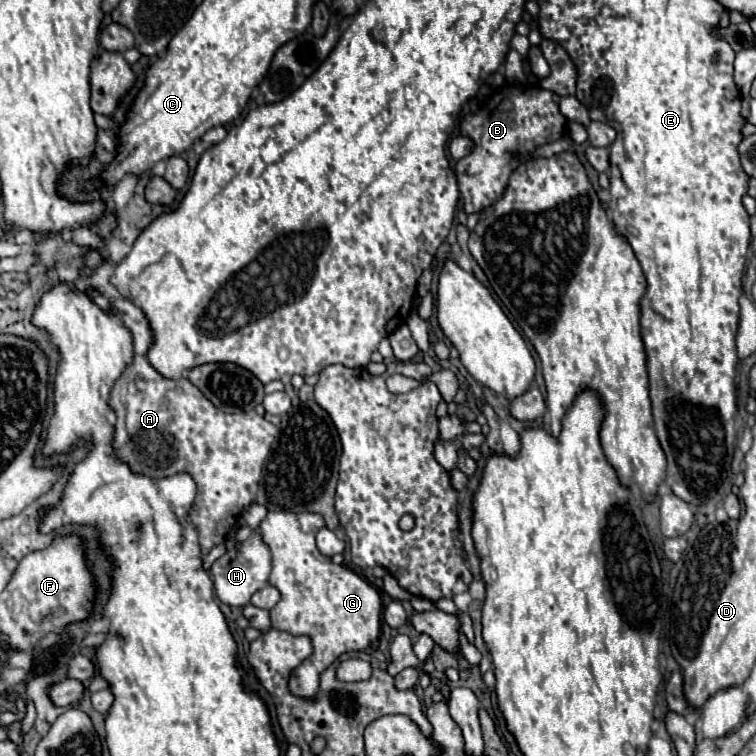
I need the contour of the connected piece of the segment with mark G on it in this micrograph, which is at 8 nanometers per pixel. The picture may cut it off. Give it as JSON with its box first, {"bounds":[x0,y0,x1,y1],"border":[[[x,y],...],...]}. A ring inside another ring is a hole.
{"bounds":[260,512,382,696],"border":[[[268,512],[260,522],[264,542],[272,550],[270,584],[282,594],[280,602],[270,610],[272,628],[286,630],[290,634],[306,634],[312,638],[314,652],[304,660],[290,676],[290,690],[296,696],[314,696],[318,690],[318,676],[326,666],[336,662],[344,652],[366,650],[380,634],[382,602],[378,590],[364,578],[338,566],[330,556],[324,556],[316,548],[316,532],[324,526],[324,518],[312,512]],[[298,572],[318,572],[314,578],[302,578]]]}

